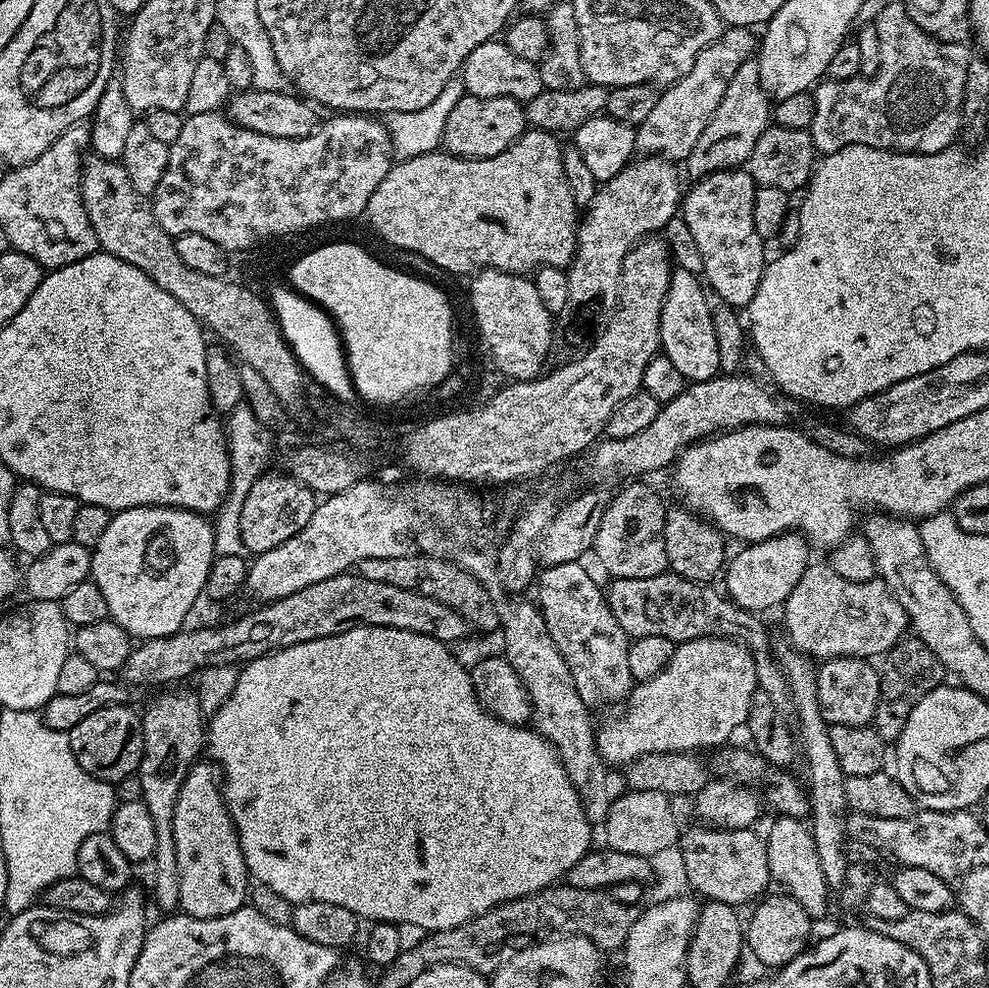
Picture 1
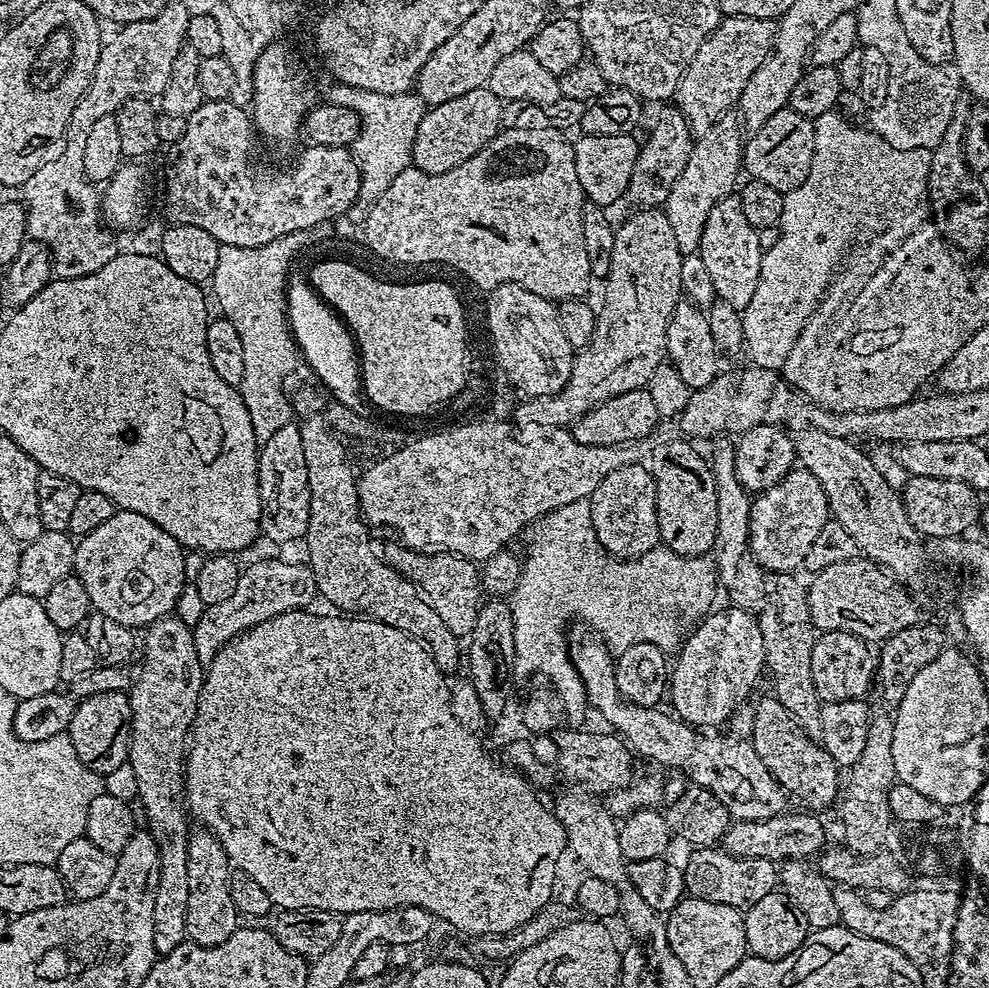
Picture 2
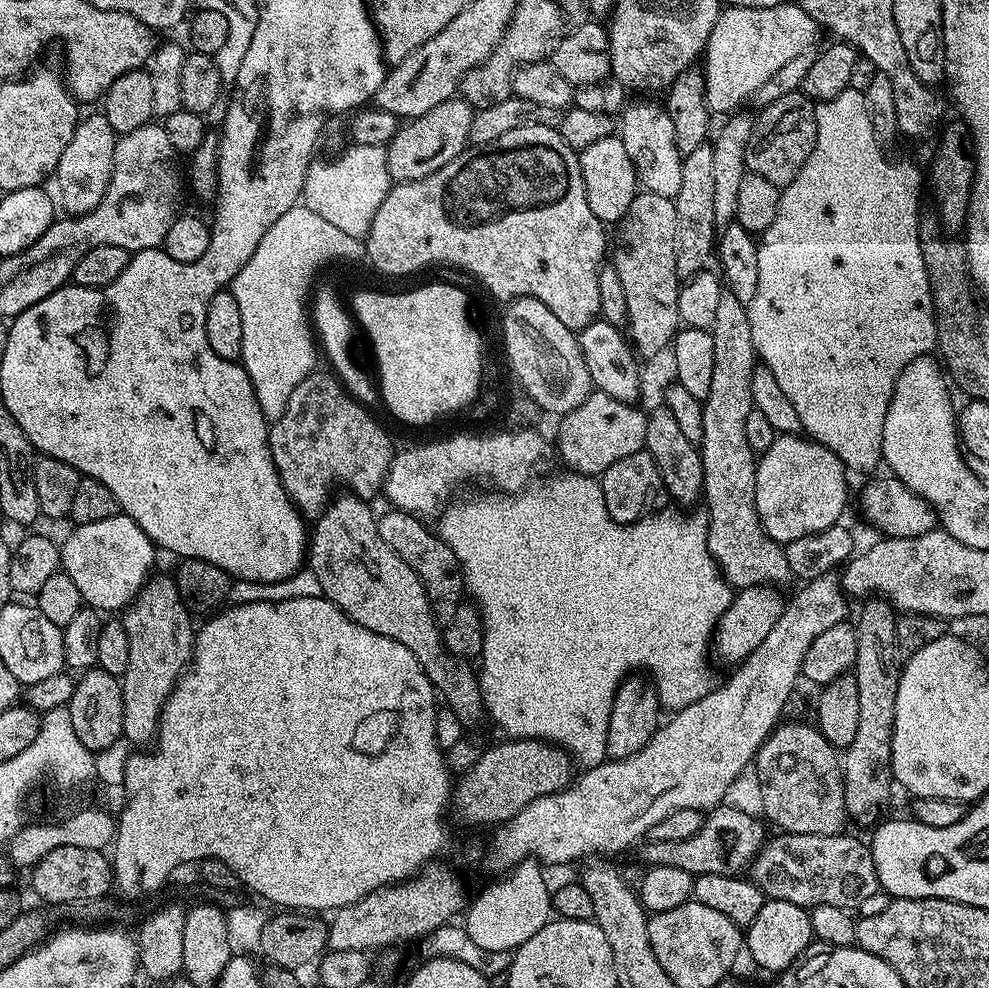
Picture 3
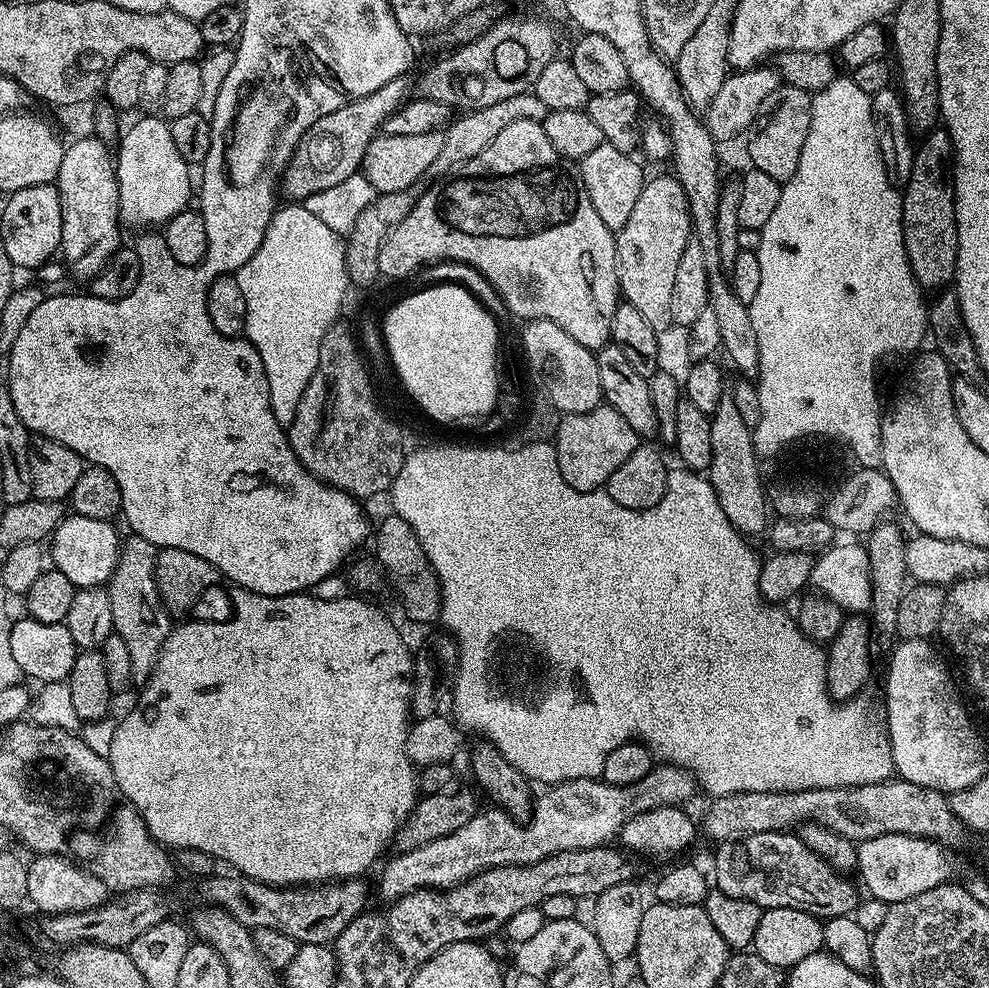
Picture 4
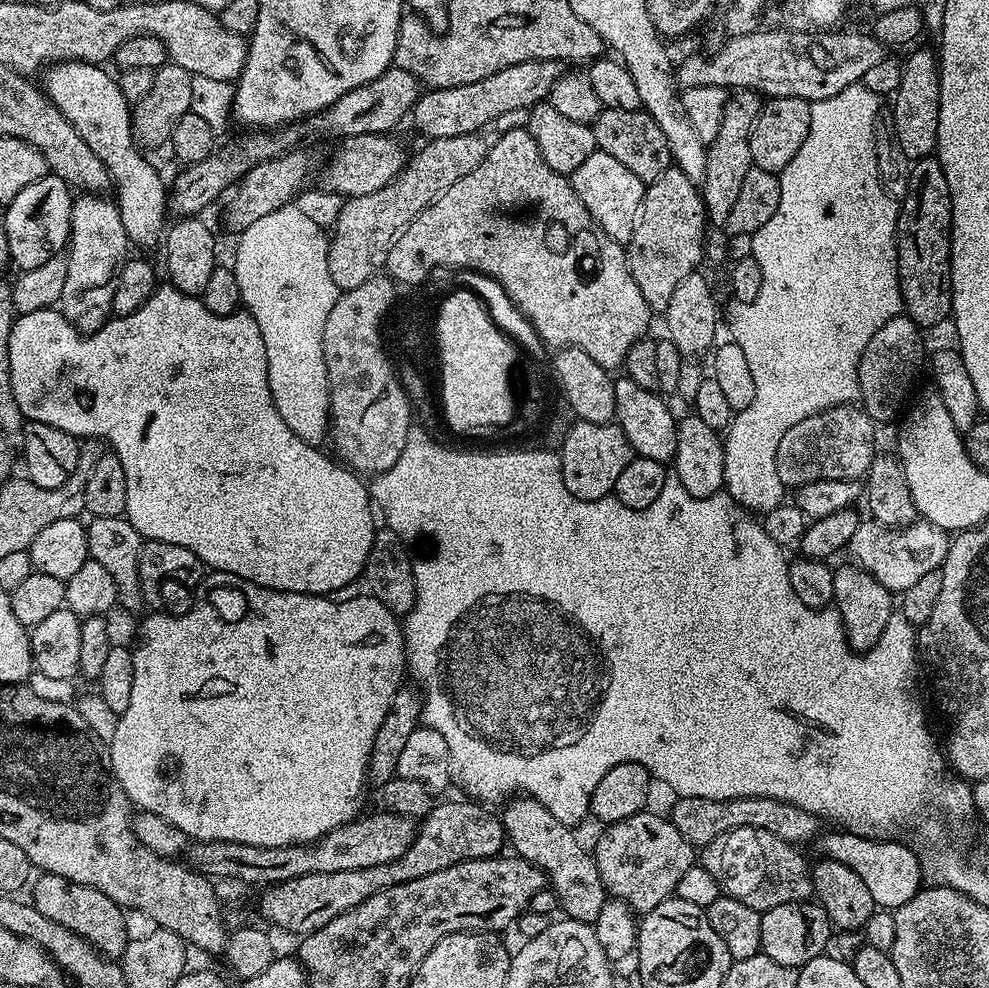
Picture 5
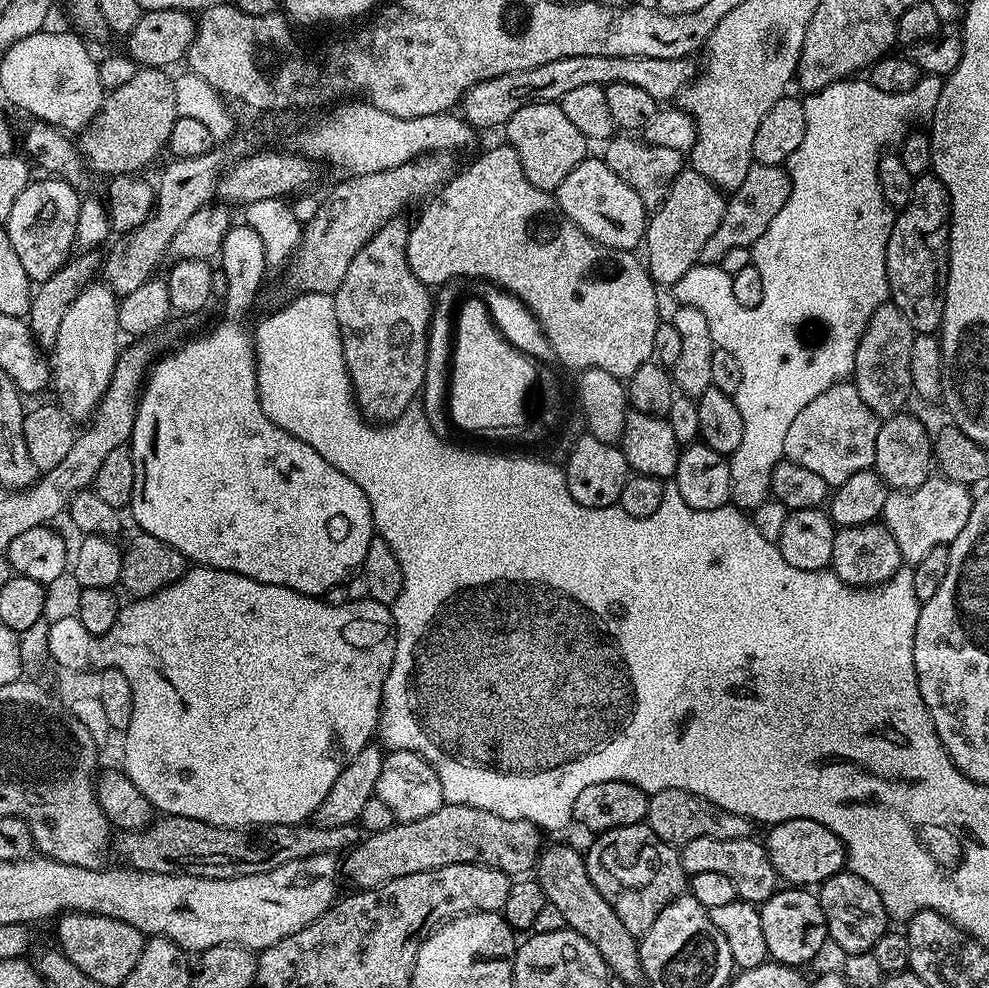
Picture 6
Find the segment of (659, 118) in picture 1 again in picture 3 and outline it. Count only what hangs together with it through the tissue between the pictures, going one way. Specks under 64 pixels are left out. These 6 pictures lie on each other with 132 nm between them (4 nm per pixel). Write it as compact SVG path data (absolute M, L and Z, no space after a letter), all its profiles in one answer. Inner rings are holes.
M785 2L782 6L766 6L765 8L733 8L725 7L719 18L714 22L714 30L710 30L708 45L702 53L702 71L704 74L704 101L709 113L724 112L735 113L747 99L750 100L790 58L802 54L802 50L813 47L817 42L816 31L818 25L816 19L806 10L800 8L799 3Z

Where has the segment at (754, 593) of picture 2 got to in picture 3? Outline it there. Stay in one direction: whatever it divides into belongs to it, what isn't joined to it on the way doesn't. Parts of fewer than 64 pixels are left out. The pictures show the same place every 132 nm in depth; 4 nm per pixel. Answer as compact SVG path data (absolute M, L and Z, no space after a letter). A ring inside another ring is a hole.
M727 289L717 305L716 320L711 328L714 338L713 381L710 382L710 394L703 403L703 438L699 445L703 458L704 491L703 503L708 503L708 549L714 562L720 567L724 579L733 589L753 588L759 584L781 586L793 579L790 566L786 562L784 545L770 538L758 518L756 509L756 454L746 442L746 417L754 410L751 390L751 378L756 369L758 357L753 345L750 320L747 307L739 302Z

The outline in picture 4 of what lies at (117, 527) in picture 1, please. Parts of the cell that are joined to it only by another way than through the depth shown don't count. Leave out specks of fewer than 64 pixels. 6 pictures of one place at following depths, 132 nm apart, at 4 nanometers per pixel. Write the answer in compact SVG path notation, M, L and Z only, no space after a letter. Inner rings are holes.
M75 514L65 515L50 537L50 560L55 571L66 574L76 589L104 588L114 574L120 557L122 536L116 533L117 525L110 520L86 518Z

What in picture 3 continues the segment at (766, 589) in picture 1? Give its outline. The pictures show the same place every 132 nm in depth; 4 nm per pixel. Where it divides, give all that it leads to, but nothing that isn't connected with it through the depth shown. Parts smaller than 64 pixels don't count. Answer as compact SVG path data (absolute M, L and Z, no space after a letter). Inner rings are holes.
M800 434L777 435L767 451L759 453L756 461L756 509L758 510L758 518L762 522L766 534L783 545L791 543L791 541L796 538L806 538L806 534L814 534L815 532L826 530L829 526L837 523L837 521L841 519L840 515L843 514L844 507L848 504L848 484L844 481L844 475L846 475L844 465L841 464L840 460L830 451L829 448L820 443L813 442L808 438L803 440L802 437L804 436Z

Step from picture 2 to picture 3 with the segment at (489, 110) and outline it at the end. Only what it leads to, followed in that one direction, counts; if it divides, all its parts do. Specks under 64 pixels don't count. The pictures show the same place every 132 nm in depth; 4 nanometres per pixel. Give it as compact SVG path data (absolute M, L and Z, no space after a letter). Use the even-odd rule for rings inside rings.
M453 98L434 106L421 116L413 116L405 126L397 127L395 136L387 141L388 170L391 179L396 182L421 180L434 170L442 170L446 162L454 162L458 154L469 147L472 139L473 105L463 98Z

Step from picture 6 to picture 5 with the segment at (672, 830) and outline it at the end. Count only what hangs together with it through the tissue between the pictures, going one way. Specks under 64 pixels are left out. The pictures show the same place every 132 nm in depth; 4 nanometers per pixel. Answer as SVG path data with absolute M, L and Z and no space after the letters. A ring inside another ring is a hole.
M681 796L670 811L672 825L694 846L703 846L714 842L722 834L739 828L757 828L782 838L787 844L804 846L807 840L815 841L821 831L821 821L814 814L767 796L766 798L734 798L733 800L715 800L714 798L690 798Z

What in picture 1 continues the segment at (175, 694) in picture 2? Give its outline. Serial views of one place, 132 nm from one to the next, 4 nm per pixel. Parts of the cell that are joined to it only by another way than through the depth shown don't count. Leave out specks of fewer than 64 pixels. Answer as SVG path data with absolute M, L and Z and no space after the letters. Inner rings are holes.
M172 686L167 690L160 690L156 697L148 704L148 709L143 709L142 719L144 722L144 753L138 769L140 776L139 799L142 800L154 820L154 829L157 831L157 845L150 859L152 866L152 896L156 904L161 908L161 913L172 914L179 909L180 891L178 882L178 862L174 850L174 830L172 819L174 818L174 802L178 802L178 790L182 790L182 782L186 782L186 774L201 759L200 751L206 748L206 717L200 711L200 698L195 691L184 689L184 686Z

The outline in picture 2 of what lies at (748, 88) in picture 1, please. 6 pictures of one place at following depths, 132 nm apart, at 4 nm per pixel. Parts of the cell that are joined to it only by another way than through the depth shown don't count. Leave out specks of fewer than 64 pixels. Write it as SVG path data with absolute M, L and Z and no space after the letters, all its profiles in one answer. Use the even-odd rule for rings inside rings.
M732 114L714 122L714 126L710 126L710 130L706 130L706 134L699 136L693 143L690 162L686 162L686 170L682 170L682 174L678 174L678 182L672 184L670 194L662 205L666 218L670 218L670 226L674 226L674 242L678 242L681 256L699 253L702 230L706 226L706 218L710 218L710 210L714 210L714 206L722 197L733 195L737 191L738 185L741 183L745 143L746 136L742 131L741 121Z

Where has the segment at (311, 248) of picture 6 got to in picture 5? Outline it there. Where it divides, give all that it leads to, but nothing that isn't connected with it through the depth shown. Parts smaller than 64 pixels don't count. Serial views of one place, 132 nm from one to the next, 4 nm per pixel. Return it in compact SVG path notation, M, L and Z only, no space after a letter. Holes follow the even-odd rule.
M529 109L510 110L494 122L486 122L470 134L458 134L455 138L428 140L416 153L407 157L404 168L382 190L374 194L349 196L343 201L341 212L330 232L328 242L328 266L330 278L336 287L349 292L354 286L362 286L371 276L377 275L387 265L388 251L397 236L404 231L426 206L430 206L458 178L466 178L470 170L482 163L482 158L494 150L494 142L515 128L527 128Z

